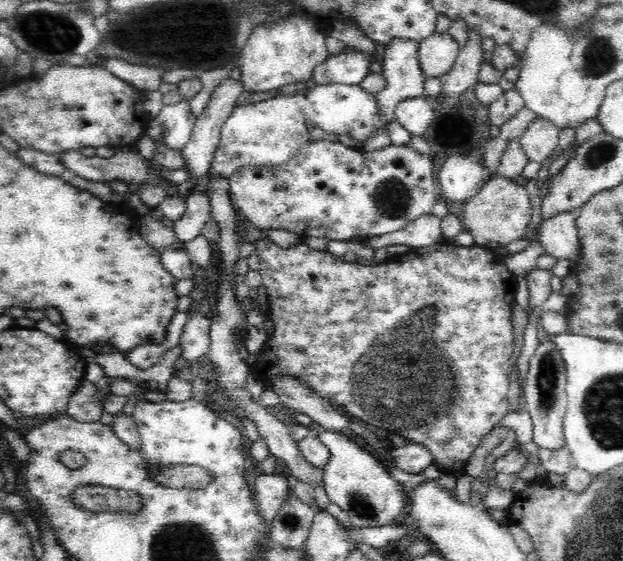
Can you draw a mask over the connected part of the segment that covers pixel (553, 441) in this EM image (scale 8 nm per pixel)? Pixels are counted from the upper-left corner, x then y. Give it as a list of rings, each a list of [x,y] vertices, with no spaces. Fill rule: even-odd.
[[[541,336],[539,346],[529,361],[528,373],[521,392],[522,404],[534,425],[533,442],[543,449],[559,451],[566,446],[564,419],[568,408],[566,393],[567,372],[558,346]]]

